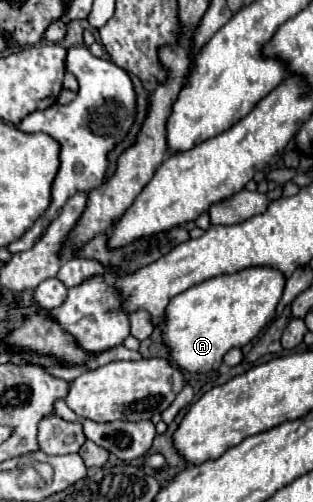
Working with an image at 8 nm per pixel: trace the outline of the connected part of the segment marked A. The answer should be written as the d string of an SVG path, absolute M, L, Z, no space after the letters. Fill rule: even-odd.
M250 267L232 275L206 279L172 297L160 323L162 343L170 349L170 361L188 373L216 371L228 349L248 345L274 319L284 285L286 279L280 271Z

